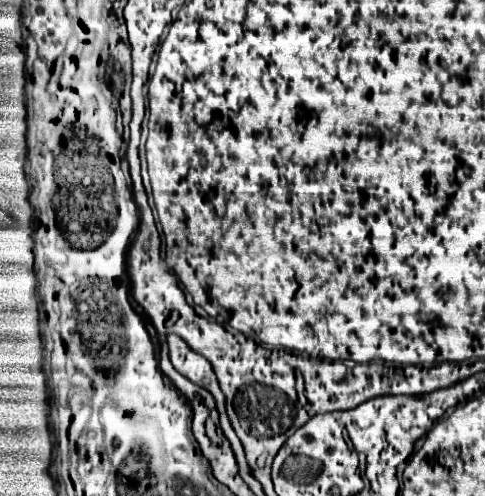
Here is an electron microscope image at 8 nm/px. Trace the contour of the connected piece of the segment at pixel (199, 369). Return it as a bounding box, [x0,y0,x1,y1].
[168,334,226,414]

